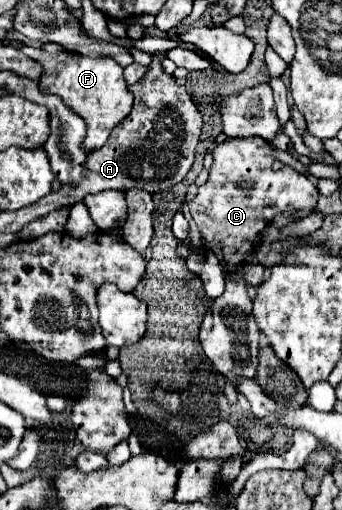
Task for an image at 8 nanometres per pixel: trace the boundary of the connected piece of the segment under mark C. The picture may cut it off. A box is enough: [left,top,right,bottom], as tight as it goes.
[189,136,319,268]

